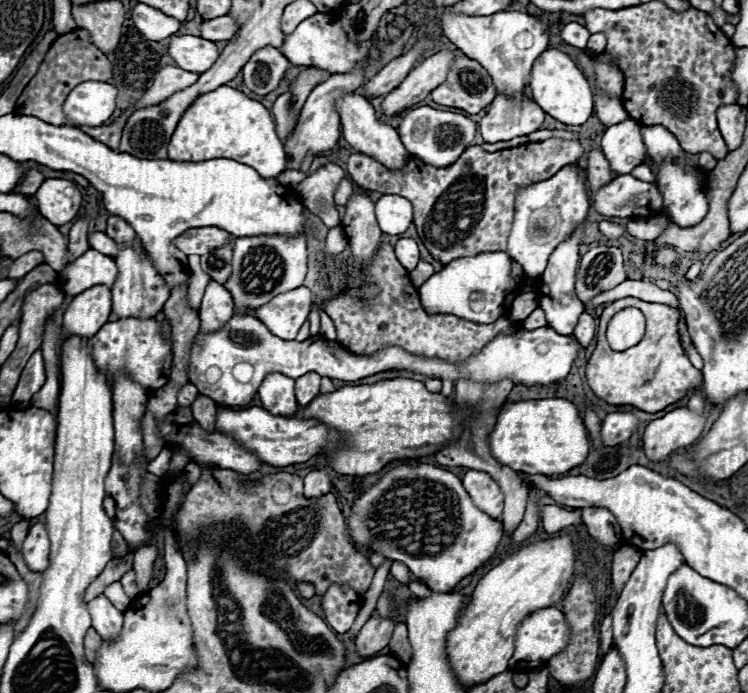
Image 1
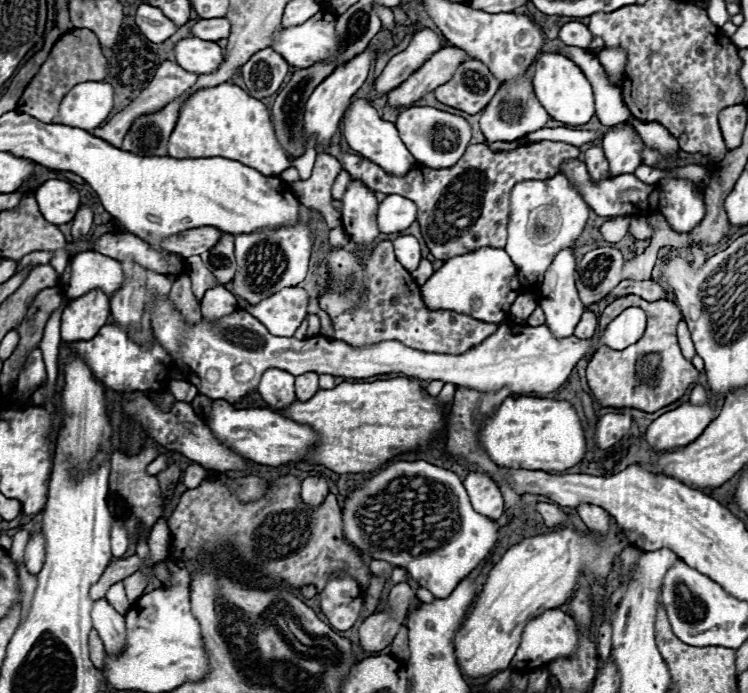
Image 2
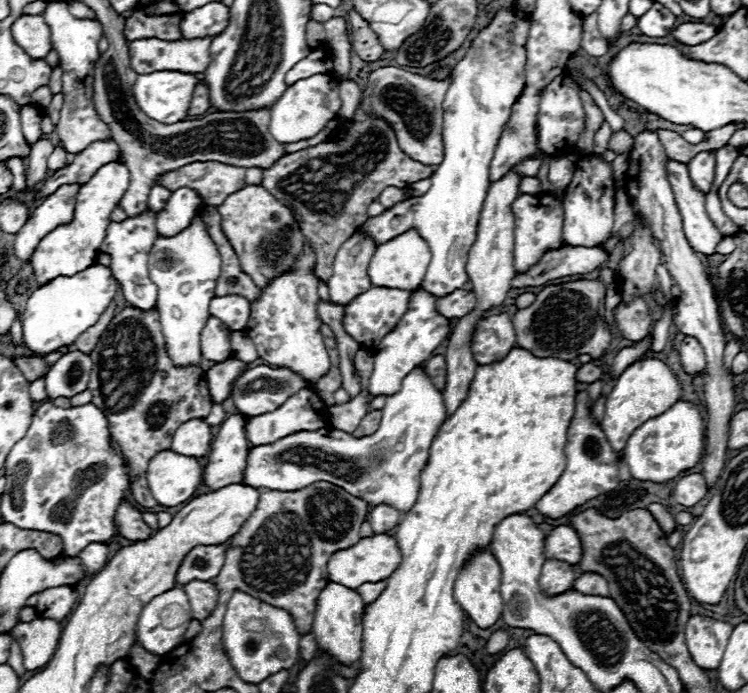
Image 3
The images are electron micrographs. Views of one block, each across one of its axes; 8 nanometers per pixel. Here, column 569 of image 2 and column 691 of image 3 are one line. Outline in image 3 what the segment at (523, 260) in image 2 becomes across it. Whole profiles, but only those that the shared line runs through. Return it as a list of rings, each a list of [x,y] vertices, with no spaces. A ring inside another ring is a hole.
[[[670,160],[668,180],[676,196],[676,204],[682,216],[682,230],[688,244],[694,248],[694,252],[700,252],[704,256],[716,254],[716,246],[722,240],[722,234],[718,232],[718,228],[714,228],[706,212],[706,194],[700,192],[690,180],[688,166]]]

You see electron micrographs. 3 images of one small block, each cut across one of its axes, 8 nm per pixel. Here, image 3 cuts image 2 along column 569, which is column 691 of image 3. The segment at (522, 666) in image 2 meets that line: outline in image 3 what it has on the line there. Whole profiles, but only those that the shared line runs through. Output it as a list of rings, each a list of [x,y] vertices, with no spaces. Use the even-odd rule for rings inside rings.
[[[690,616],[686,622],[686,646],[692,660],[704,670],[716,670],[724,656],[732,626],[708,616]]]

